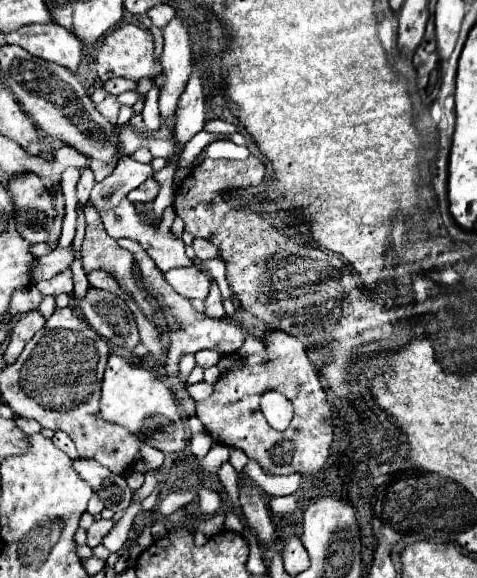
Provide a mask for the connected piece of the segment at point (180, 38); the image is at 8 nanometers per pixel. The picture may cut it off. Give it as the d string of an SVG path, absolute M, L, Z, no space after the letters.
M174 17L168 25L162 27L162 37L164 37L164 51L160 63L164 67L166 83L160 87L160 115L172 127L176 103L190 77L192 51L190 51L188 29L184 27L180 17Z

